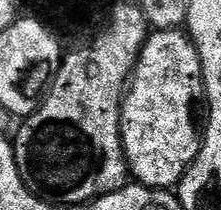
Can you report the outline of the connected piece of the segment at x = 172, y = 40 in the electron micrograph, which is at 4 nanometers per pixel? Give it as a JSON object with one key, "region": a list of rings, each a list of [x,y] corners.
{"region":[[[183,29],[158,30],[149,33],[144,39],[144,45],[140,48],[140,59],[136,62],[136,68],[124,95],[124,104],[120,112],[120,136],[124,139],[124,157],[128,160],[131,177],[139,185],[155,186],[157,190],[179,187],[180,181],[184,179],[184,173],[192,167],[192,161],[194,161],[200,151],[202,141],[202,103],[205,101],[205,98],[204,73],[200,67],[200,53],[196,51],[196,46],[192,43],[191,37]]]}

